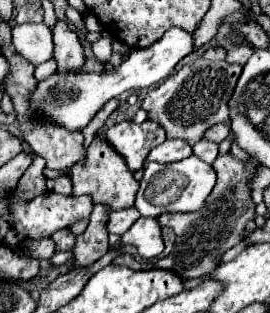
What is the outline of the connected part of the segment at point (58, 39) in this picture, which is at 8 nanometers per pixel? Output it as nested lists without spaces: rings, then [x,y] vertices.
[[[57,20],[57,24],[53,26],[53,36],[55,36],[53,58],[59,66],[57,72],[59,74],[79,72],[85,62],[85,54],[83,54],[83,46],[81,46],[77,34],[69,28],[69,24],[65,20]]]

